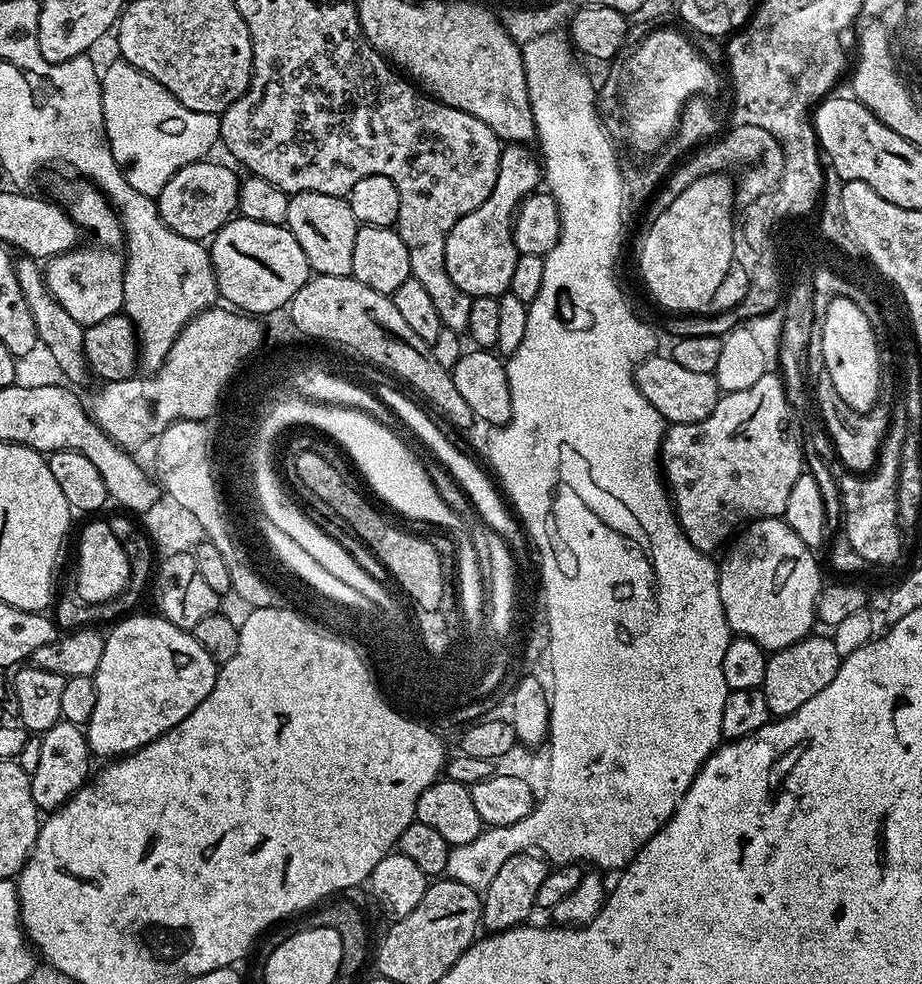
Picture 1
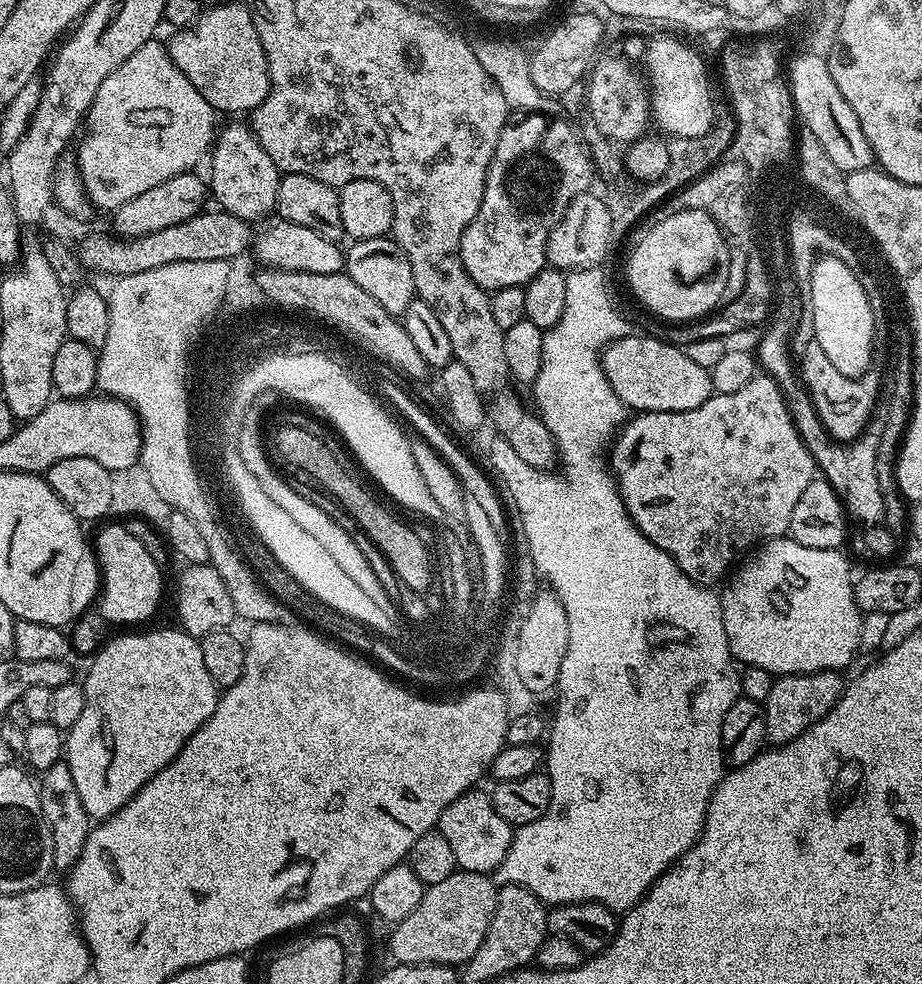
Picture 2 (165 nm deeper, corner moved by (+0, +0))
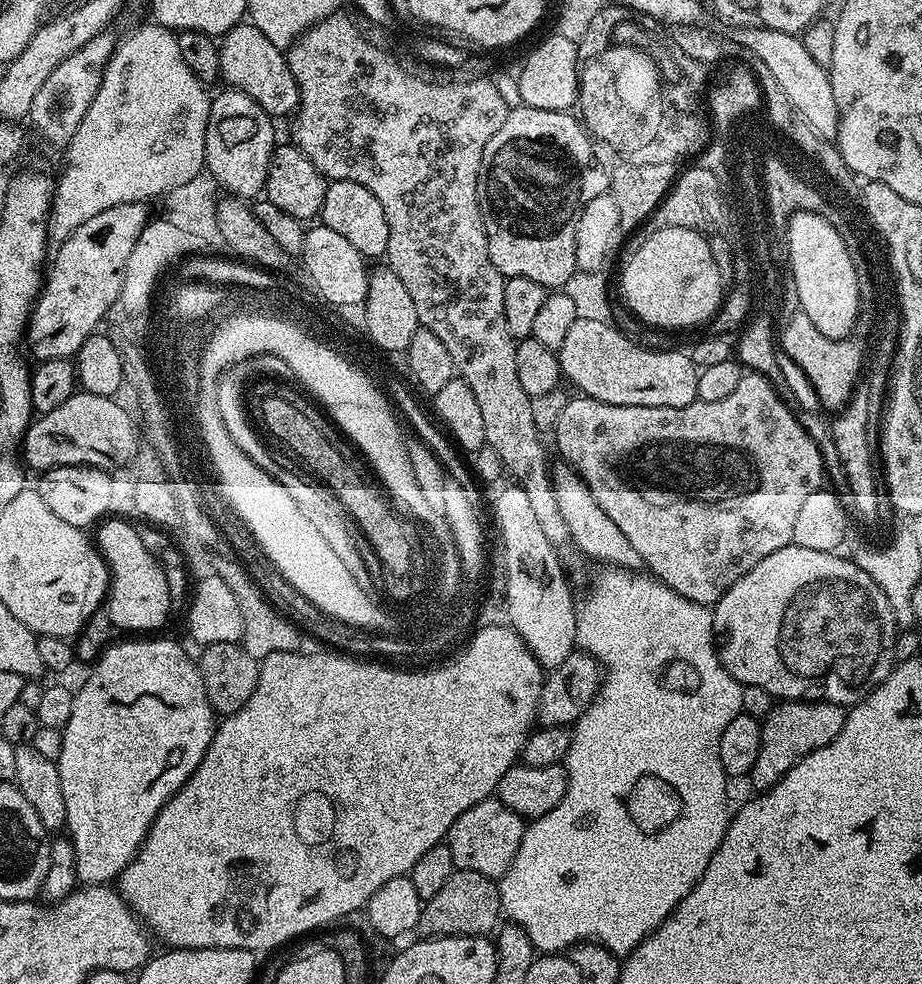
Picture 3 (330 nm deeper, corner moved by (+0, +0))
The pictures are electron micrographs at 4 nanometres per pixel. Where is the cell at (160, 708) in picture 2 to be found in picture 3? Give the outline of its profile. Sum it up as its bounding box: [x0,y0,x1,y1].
[58,638,218,885]

